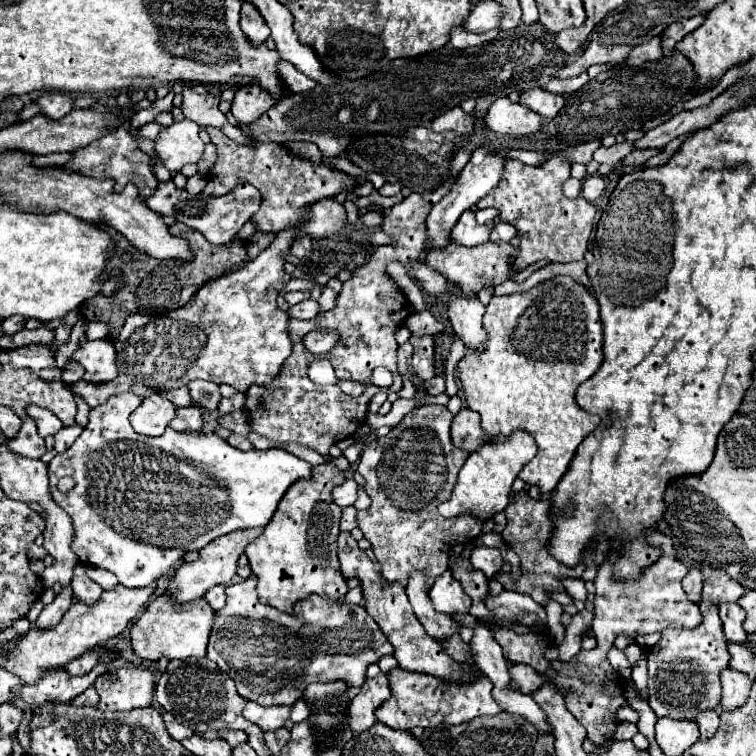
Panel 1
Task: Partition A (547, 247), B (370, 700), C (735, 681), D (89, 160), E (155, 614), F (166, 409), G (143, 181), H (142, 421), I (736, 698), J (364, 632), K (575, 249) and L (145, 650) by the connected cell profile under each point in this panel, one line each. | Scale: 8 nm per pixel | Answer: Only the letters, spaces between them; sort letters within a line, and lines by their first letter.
A K
B
C I
D G
E L
F H
J

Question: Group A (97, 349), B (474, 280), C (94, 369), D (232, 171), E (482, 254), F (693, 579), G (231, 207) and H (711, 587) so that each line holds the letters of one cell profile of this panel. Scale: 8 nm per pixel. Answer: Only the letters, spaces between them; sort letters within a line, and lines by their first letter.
A C
B E
D
F
G
H

